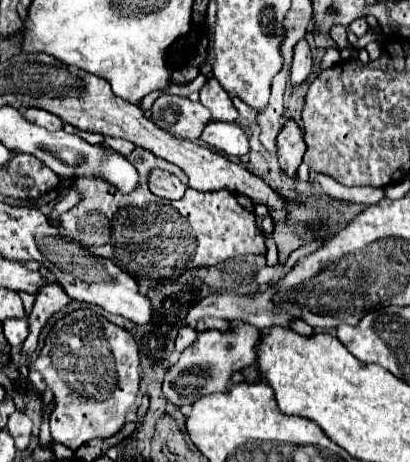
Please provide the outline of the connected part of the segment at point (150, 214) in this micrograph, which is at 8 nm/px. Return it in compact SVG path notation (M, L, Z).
M135 147L127 159L139 173L135 191L125 195L101 177L81 177L77 179L77 187L83 193L83 201L61 215L61 227L67 229L71 237L91 253L107 257L119 269L127 271L141 289L149 289L167 277L177 279L193 267L211 267L245 253L267 253L265 237L255 227L253 211L241 207L235 193L227 189L203 193L187 186L183 199L167 201L151 195L148 188L149 171L153 167L167 169L186 185L187 175L179 167L151 155L141 147Z

